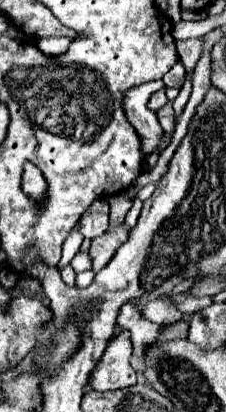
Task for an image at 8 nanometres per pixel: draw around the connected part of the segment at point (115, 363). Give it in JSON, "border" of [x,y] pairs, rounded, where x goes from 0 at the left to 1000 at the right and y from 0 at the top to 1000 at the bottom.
{"border":[[[549,799],[513,823],[487,828],[434,896],[416,896],[416,915],[398,915],[398,944],[496,949],[602,934],[602,900],[575,886],[575,867],[584,867],[575,803]]]}

